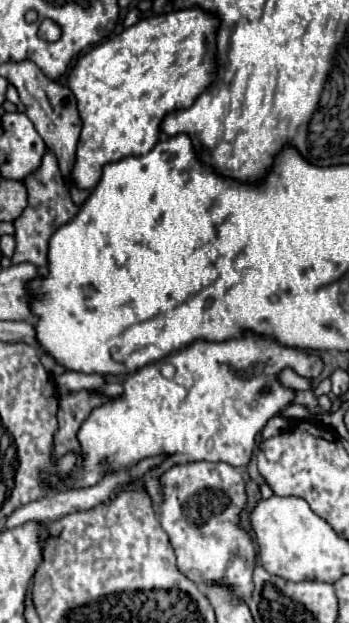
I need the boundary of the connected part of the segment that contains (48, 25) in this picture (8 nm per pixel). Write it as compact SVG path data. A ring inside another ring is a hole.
M45 19L39 27L38 35L47 42L54 42L60 38L61 29L51 19Z

